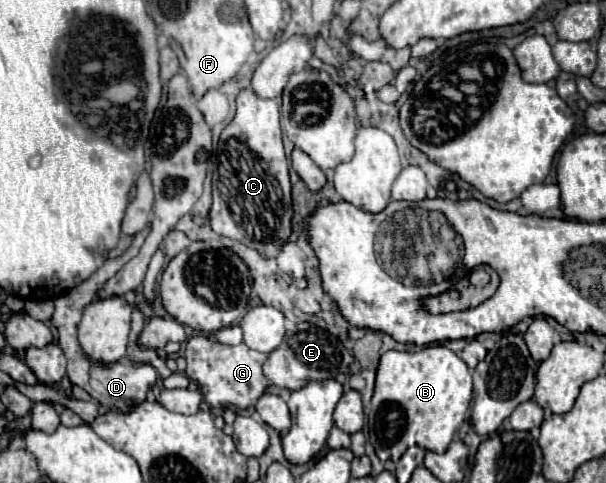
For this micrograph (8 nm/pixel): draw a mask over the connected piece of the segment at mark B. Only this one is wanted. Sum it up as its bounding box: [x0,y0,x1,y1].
[369,345,471,463]

